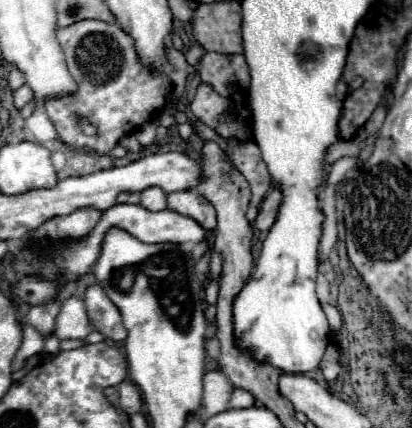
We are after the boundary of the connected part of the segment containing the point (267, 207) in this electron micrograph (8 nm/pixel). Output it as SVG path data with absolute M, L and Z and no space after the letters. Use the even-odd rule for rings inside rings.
M273 186L273 190L265 196L261 208L259 208L259 216L255 218L253 226L257 230L269 230L277 218L277 212L279 212L279 206L281 206L281 200L283 200L283 194L281 194L281 188L279 186Z

